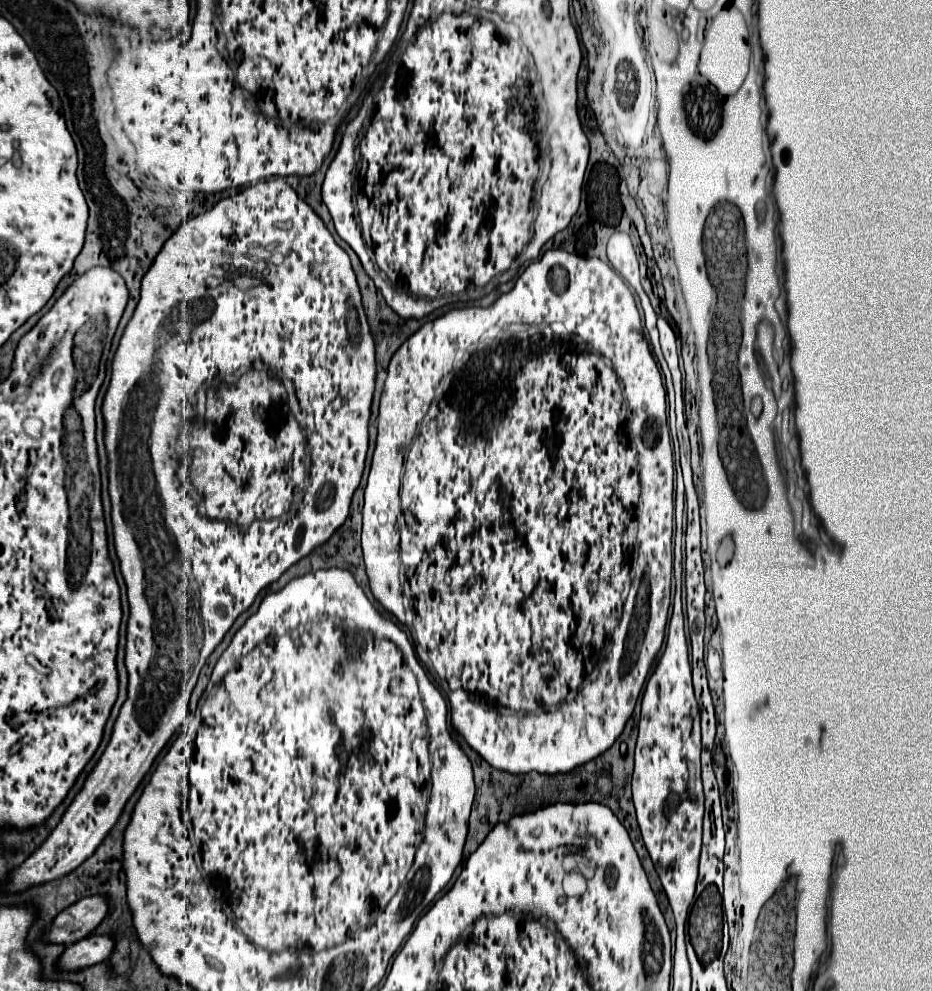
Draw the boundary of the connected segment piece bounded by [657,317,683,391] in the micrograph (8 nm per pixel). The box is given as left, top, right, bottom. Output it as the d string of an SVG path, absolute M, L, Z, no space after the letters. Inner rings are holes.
M659 317L657 327L659 327L659 335L661 335L661 349L663 349L665 361L669 365L669 371L673 375L675 391L681 391L681 379L683 379L683 375L679 371L679 355L677 355L677 345L675 345L675 333L673 333L671 325L663 317Z

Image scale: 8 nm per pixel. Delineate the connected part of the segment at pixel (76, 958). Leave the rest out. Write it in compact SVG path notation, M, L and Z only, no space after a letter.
M89 935L65 949L59 963L63 969L83 969L111 957L115 941L111 935Z

